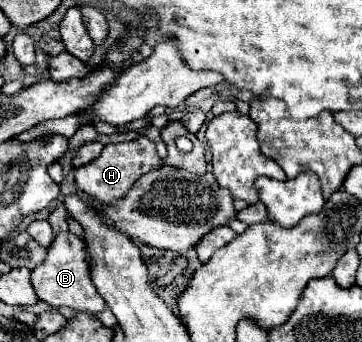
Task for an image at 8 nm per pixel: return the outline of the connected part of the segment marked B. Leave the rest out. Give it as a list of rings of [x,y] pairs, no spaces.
[[[64,231],[54,237],[54,241],[48,247],[48,255],[44,263],[32,269],[30,275],[32,287],[40,301],[52,305],[52,307],[70,307],[74,311],[88,311],[88,313],[100,313],[106,303],[96,291],[92,279],[90,279],[90,265],[88,265],[88,251],[86,243],[78,239],[74,233]]]

